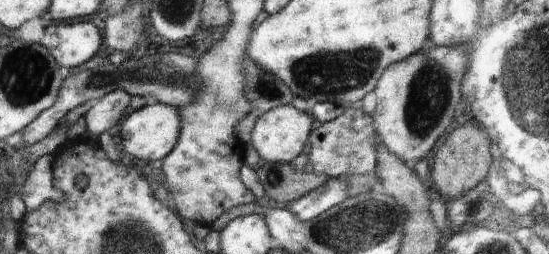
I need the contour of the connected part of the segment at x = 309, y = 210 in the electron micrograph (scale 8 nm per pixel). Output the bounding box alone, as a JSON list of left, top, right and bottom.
[286,177,350,221]

